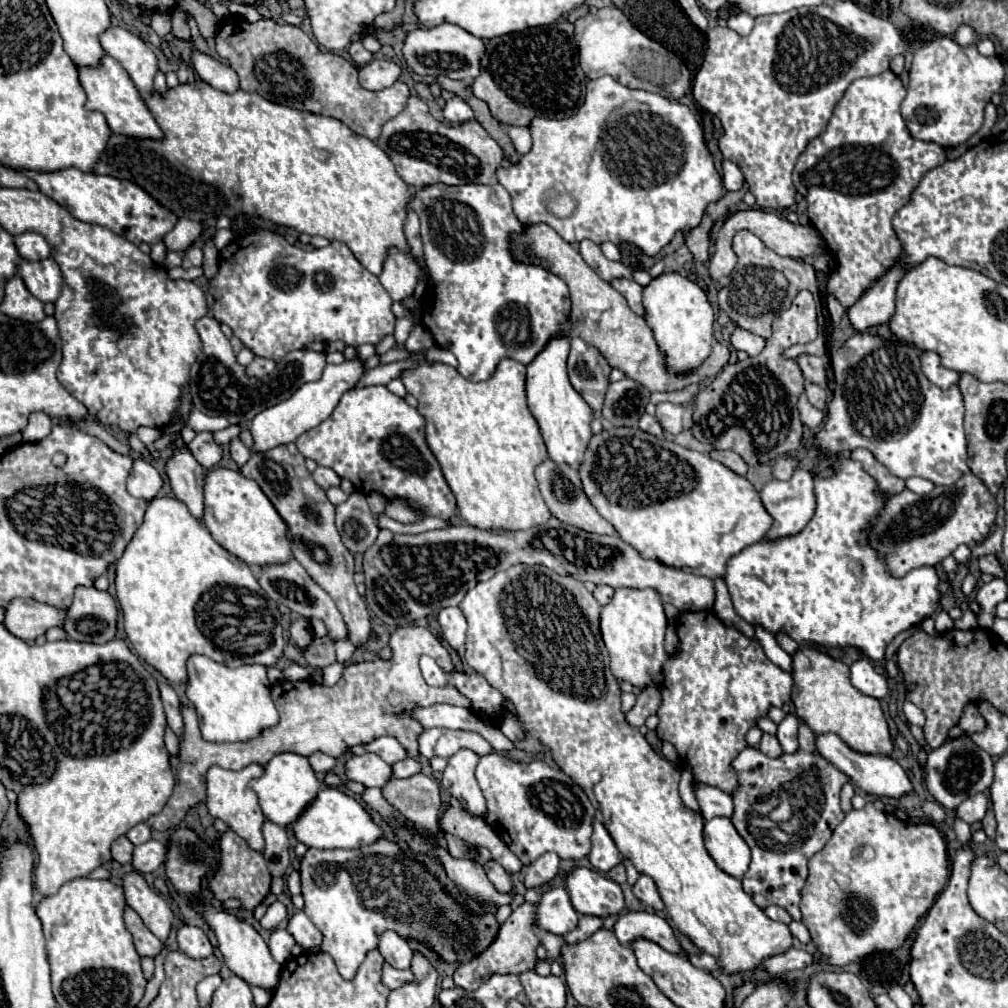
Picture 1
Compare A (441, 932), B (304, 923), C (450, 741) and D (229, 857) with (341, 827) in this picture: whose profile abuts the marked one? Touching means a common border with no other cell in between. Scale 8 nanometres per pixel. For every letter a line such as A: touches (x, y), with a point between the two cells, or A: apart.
A: touches (345, 848)
B: apart
C: apart
D: apart

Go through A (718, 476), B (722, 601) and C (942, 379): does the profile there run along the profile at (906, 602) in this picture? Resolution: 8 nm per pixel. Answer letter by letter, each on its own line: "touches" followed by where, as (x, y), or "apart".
A: touches (737, 554)
B: touches (733, 605)
C: apart

